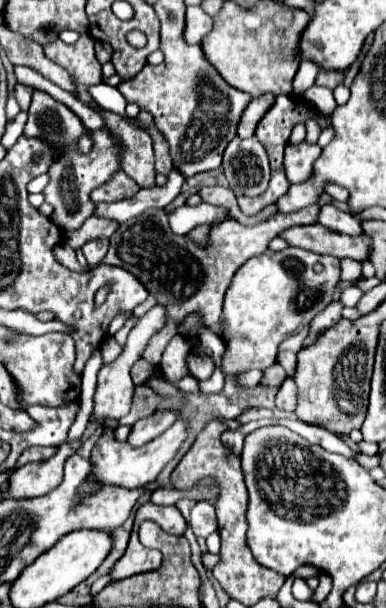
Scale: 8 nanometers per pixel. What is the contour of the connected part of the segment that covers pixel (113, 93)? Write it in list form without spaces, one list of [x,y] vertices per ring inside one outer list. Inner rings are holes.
[[[101,82],[101,84],[95,84],[89,88],[89,92],[95,96],[95,102],[101,102],[101,108],[107,108],[119,116],[127,116],[125,114],[125,98],[121,96],[121,92],[115,88],[115,86],[109,86],[107,82]]]

